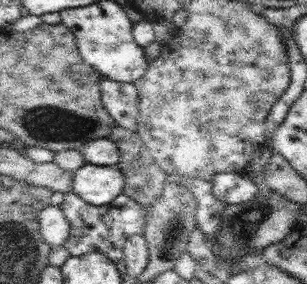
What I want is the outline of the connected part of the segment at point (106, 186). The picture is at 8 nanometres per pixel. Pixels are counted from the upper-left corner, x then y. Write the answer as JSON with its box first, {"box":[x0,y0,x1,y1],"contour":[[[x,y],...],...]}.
{"box":[72,163,124,205],"contour":[[[85,163],[74,172],[72,190],[92,205],[107,205],[124,193],[124,173],[115,165]]]}

